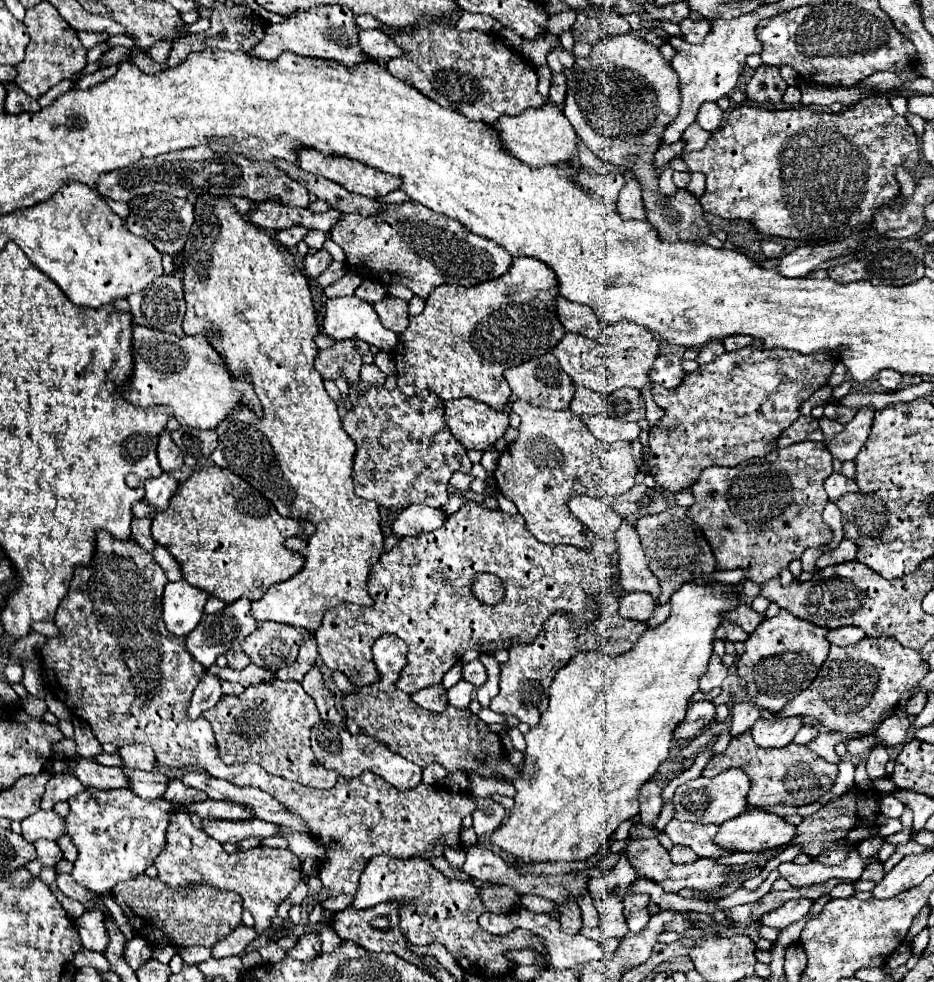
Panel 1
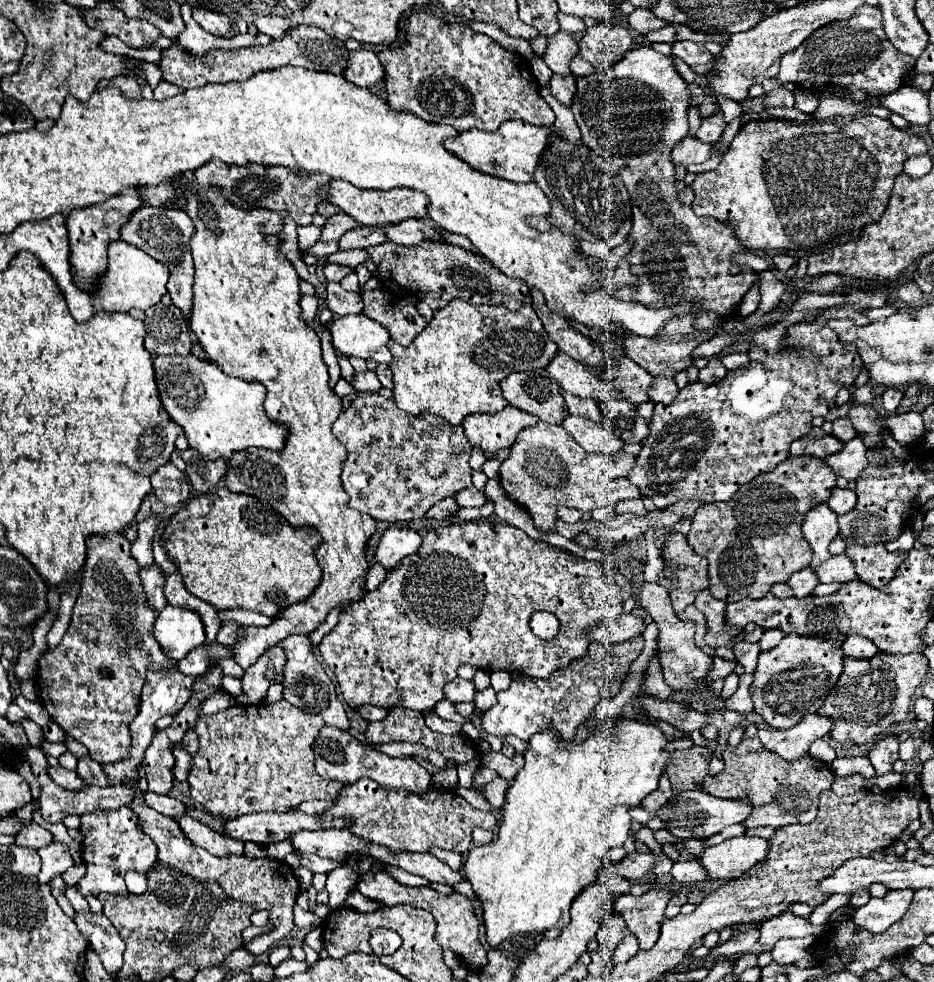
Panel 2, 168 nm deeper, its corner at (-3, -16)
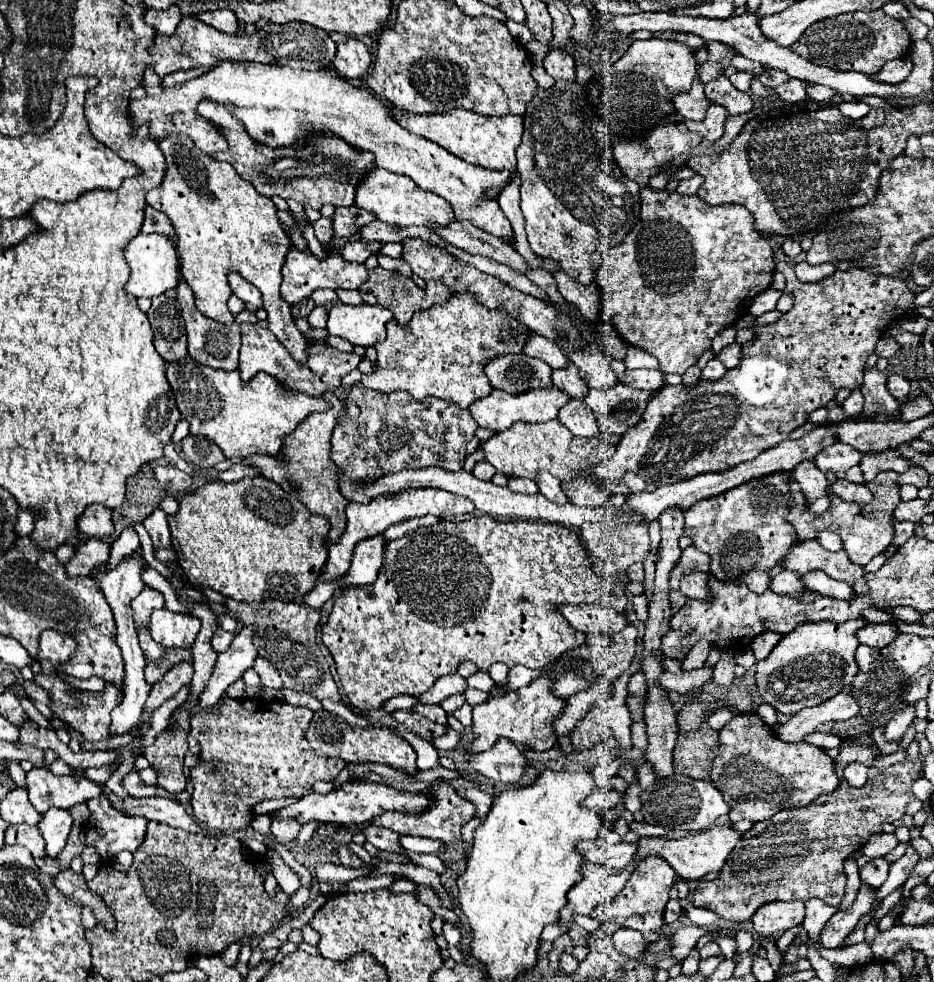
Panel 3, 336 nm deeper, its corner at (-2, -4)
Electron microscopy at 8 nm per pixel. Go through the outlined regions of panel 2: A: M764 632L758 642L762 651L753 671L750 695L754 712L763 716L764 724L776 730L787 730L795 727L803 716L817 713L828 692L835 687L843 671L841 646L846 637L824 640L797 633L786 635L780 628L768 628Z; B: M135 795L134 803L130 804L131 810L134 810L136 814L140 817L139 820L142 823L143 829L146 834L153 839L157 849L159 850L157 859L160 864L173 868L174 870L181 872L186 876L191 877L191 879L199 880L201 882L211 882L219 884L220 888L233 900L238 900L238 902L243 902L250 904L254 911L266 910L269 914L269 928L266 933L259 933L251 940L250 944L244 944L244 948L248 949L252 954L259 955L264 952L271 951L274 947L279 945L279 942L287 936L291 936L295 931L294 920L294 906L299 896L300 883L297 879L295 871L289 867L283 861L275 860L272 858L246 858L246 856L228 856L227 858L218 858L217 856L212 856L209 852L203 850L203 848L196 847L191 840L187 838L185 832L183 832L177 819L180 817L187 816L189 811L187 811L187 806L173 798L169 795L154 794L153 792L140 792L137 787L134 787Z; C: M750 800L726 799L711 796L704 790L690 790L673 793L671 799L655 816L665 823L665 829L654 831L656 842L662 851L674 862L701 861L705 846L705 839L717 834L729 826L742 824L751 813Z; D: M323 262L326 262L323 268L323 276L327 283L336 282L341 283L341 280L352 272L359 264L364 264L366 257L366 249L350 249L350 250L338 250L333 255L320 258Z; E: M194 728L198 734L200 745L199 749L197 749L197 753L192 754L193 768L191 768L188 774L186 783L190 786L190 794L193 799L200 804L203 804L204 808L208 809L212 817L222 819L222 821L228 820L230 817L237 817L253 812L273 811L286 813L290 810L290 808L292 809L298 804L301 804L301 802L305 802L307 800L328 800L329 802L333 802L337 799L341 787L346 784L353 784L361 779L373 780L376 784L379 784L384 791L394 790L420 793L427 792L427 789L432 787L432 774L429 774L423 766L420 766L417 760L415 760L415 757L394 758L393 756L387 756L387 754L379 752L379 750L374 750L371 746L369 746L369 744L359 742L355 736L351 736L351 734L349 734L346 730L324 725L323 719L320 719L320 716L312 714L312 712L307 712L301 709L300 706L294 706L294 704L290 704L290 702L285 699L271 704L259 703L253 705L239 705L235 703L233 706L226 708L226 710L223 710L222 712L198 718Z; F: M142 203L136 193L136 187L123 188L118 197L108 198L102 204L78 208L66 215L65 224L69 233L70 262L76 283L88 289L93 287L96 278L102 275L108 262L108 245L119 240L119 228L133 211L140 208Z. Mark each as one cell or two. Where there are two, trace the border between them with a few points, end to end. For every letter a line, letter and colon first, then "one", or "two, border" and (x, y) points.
A: two, border (786, 635), (774, 646), (770, 646), (762, 651)
B: two, border (144, 793), (144, 801), (149, 806), (176, 819)
C: two, border (665, 829), (679, 838), (697, 837), (704, 839)
D: two, border (326, 264), (338, 262), (353, 269)
E: two, border (324, 725), (318, 730), (312, 742), (311, 750), (314, 769), (318, 775), (344, 784)
F: one

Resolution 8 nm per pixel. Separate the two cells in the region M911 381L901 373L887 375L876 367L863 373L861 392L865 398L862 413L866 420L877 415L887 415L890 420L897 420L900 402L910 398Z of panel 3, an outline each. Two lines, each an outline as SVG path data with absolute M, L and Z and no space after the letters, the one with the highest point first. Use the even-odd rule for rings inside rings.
M876 367L863 373L861 392L865 398L862 413L866 420L872 420L877 415L887 415L890 420L897 420L900 402L888 391L887 373Z
M895 373L887 375L887 387L888 391L896 400L903 402L910 398L911 392L911 381L901 373Z

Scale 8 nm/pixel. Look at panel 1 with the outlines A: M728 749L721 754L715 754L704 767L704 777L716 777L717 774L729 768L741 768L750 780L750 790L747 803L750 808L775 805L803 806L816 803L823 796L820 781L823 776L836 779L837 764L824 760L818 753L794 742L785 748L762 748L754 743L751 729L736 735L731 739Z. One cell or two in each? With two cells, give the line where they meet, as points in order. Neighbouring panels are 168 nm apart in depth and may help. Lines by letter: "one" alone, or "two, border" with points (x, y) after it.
A: one

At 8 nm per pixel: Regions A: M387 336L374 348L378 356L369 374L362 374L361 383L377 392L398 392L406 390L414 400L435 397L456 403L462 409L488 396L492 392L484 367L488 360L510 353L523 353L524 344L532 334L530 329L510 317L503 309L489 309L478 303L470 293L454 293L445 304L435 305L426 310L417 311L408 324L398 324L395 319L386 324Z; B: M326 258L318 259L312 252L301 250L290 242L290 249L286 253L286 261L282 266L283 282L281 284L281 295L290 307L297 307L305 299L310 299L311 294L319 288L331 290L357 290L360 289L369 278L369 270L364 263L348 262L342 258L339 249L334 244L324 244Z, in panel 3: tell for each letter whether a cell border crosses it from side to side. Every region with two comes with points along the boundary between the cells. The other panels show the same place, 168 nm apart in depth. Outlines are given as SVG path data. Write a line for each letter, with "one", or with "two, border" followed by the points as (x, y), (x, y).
A: one
B: one

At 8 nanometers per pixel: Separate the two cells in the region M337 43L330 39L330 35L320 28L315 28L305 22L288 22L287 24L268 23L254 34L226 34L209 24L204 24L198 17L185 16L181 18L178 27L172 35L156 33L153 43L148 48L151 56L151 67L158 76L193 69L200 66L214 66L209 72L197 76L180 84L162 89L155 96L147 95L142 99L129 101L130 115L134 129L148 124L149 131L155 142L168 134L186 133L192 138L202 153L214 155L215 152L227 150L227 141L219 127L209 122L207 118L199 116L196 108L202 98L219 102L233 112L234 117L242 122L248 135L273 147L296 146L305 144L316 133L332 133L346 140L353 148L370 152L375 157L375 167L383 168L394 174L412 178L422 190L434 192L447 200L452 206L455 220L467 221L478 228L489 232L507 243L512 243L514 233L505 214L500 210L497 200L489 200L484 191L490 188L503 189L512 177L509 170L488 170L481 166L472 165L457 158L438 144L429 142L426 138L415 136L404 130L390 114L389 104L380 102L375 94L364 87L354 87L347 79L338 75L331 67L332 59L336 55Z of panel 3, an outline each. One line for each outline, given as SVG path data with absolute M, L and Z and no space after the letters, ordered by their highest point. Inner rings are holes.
M185 16L181 18L174 34L156 33L148 53L154 72L164 77L177 70L214 66L224 61L246 61L308 71L325 70L331 67L336 49L337 43L330 39L329 34L305 22L268 23L254 34L239 35L220 32L198 20L198 17Z
M224 61L219 62L205 74L197 76L180 84L162 89L155 96L147 95L142 99L131 99L129 101L130 115L134 129L148 124L149 131L155 142L160 141L168 134L186 133L192 138L198 149L202 153L214 155L215 152L227 150L227 141L221 133L219 127L209 122L207 118L199 116L196 108L202 98L208 98L219 102L233 112L234 117L242 122L248 135L273 147L296 146L299 143L305 144L307 139L311 139L316 133L332 133L346 140L353 148L370 152L375 157L375 167L383 168L394 174L404 175L412 178L417 186L422 190L434 192L438 196L447 200L452 206L455 220L467 221L478 228L489 232L507 243L512 243L514 233L512 226L505 214L500 210L497 200L489 200L485 197L484 191L490 188L503 189L512 177L509 170L488 170L481 166L472 165L457 158L448 150L442 149L438 144L429 142L426 138L415 136L404 130L400 124L394 120L390 114L389 104L380 102L375 98L375 94L364 87L354 87L347 82L347 79L338 75L335 68L329 67L325 70L300 70L287 68L271 64L259 64L246 61Z

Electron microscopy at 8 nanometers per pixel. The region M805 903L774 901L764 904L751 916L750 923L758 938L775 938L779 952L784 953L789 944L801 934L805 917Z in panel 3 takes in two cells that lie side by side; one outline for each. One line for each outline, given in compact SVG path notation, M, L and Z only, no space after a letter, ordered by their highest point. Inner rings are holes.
M800 900L774 901L758 908L751 916L750 923L758 938L777 938L786 930L803 923L805 912L805 903Z
M803 923L786 930L786 932L784 932L784 934L782 934L780 937L775 938L779 952L784 953L788 949L789 944L795 943L795 938L798 936L798 934L801 934L802 931L804 931Z

